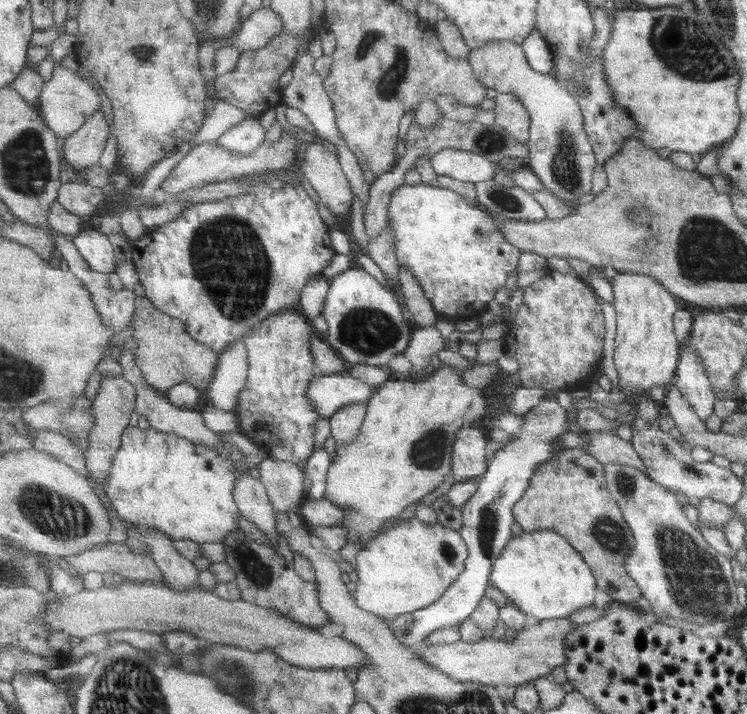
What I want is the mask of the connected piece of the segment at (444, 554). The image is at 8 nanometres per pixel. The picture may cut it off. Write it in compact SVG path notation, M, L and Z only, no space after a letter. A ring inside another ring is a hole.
M415 516L409 520L401 520L395 526L377 534L366 548L358 552L353 575L356 580L355 602L359 608L375 614L389 624L401 614L412 613L437 602L465 570L467 558L468 547L459 531L440 523L422 522Z

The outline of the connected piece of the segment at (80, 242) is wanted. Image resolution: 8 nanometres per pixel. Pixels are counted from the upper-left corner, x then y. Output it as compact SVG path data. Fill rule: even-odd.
M89 229L80 232L72 242L77 245L79 252L93 270L109 274L118 267L115 265L117 262L115 260L115 246L109 242L106 234Z

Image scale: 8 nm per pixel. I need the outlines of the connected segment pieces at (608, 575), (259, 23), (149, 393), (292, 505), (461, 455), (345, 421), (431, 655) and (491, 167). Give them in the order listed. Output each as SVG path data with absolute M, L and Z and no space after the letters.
M563 448L547 462L541 462L529 480L530 484L524 496L512 510L515 521L523 532L547 529L561 535L591 569L596 588L608 594L611 600L631 605L633 601L641 598L637 583L624 569L627 554L633 549L633 535L624 522L618 506L609 495L603 478L602 464L583 449Z
M261 7L251 16L247 18L237 36L233 38L200 38L201 46L210 47L213 50L217 48L225 48L225 46L235 46L237 50L245 52L247 50L260 50L264 48L273 38L276 38L284 31L281 18L269 7Z
M131 340L125 342L121 347L121 356L119 356L119 365L123 368L123 376L137 387L137 400L136 400L136 412L140 415L145 415L149 419L150 426L156 428L159 431L165 431L166 433L180 435L183 438L188 439L193 443L199 443L201 445L209 445L210 447L217 447L221 451L223 457L229 457L229 446L223 444L219 440L219 436L216 432L213 432L207 424L205 424L205 418L200 410L182 409L175 406L168 400L166 394L161 394L157 389L150 385L144 378L144 374L141 368L136 363L136 354L129 349Z
M268 457L260 459L258 469L274 510L281 513L299 512L308 493L305 489L305 471L293 462Z
M481 425L459 430L452 454L452 472L457 482L476 481L488 469L488 437Z
M349 404L337 411L329 420L332 438L336 444L347 446L361 436L361 428L367 416L366 404Z
M566 618L529 620L511 642L493 640L487 636L474 643L459 640L456 643L426 644L417 654L421 660L435 666L443 674L449 674L457 682L485 683L502 690L507 686L529 683L539 677L549 677L555 666L565 663L563 639L574 628L576 625Z
M446 149L430 158L438 175L452 176L465 182L485 182L502 167L480 155L456 149Z

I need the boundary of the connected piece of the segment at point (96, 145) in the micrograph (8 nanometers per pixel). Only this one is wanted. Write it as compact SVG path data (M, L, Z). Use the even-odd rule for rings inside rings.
M99 109L99 112L91 115L85 124L71 135L69 139L62 141L61 146L66 152L65 158L75 170L75 181L87 184L81 173L87 167L99 164L111 136L111 128L105 114Z

